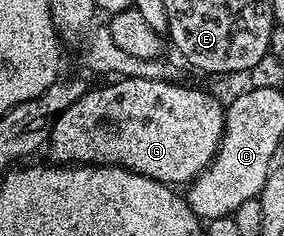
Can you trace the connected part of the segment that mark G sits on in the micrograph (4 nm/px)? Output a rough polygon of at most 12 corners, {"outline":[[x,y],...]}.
{"outline":[[148,78],[88,89],[53,124],[55,164],[190,184],[224,103]]}

